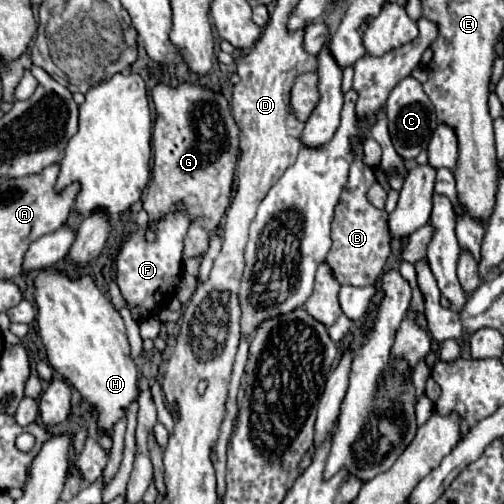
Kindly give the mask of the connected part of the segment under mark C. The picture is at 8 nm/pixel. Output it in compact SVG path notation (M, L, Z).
M412 76L402 78L390 92L388 102L386 102L386 116L388 116L388 130L390 130L392 144L406 162L412 162L422 152L422 148L428 146L430 136L434 128L438 126L436 112L434 112L430 98L426 96L422 84Z

